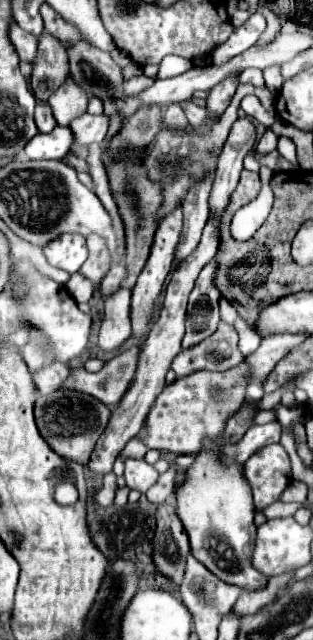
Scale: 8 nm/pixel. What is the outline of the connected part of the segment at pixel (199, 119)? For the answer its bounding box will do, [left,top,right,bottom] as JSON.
[184,102,212,126]

